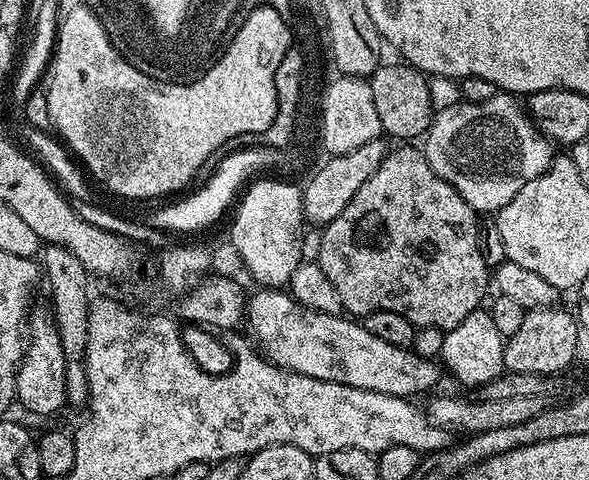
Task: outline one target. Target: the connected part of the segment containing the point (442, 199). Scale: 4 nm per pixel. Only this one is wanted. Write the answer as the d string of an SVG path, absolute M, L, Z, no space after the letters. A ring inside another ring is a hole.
M397 146L394 152L392 149L379 170L355 190L347 210L324 225L315 262L331 278L341 307L350 317L364 318L377 310L391 310L403 314L416 329L448 330L482 307L481 299L491 288L491 269L483 262L483 254L479 254L478 213L431 170L424 151L413 147L417 146Z

